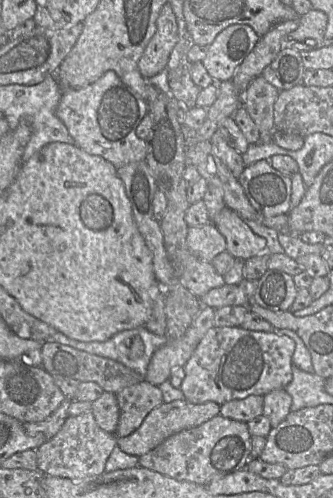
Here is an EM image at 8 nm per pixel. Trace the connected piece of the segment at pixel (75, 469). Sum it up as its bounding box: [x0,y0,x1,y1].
[36,411,116,480]

